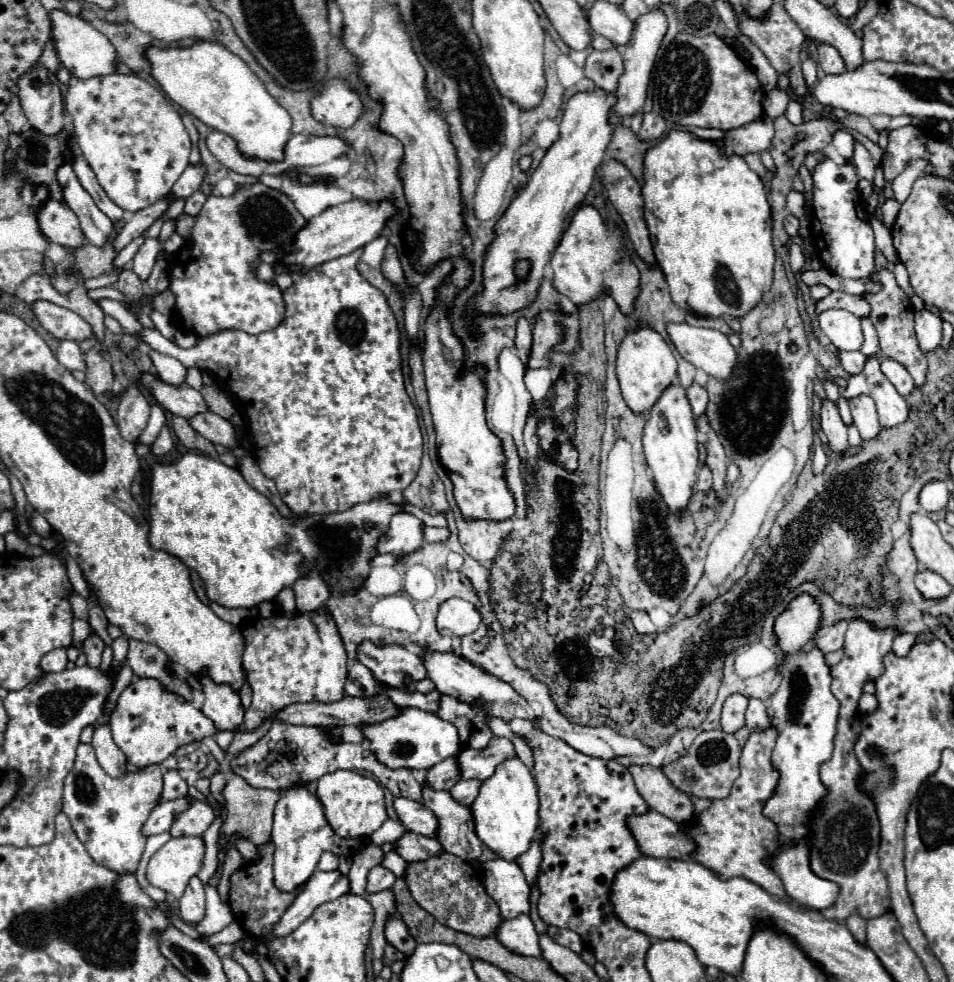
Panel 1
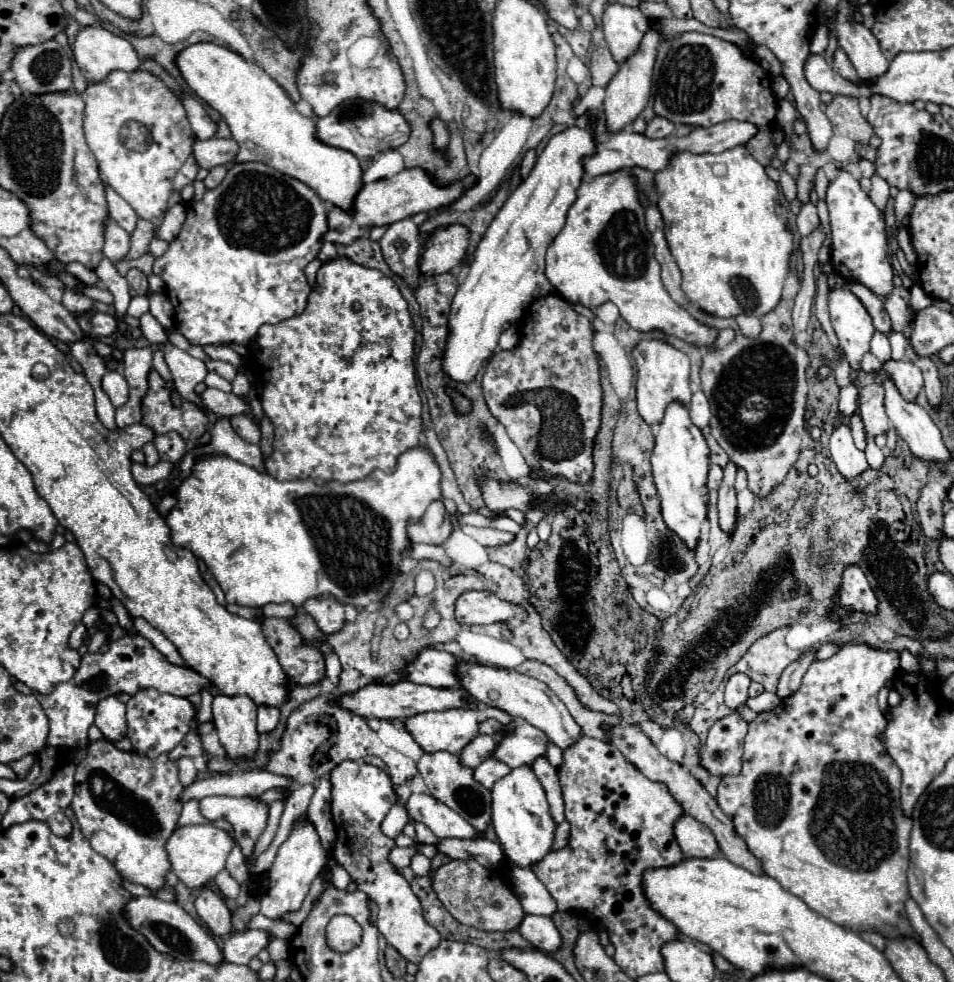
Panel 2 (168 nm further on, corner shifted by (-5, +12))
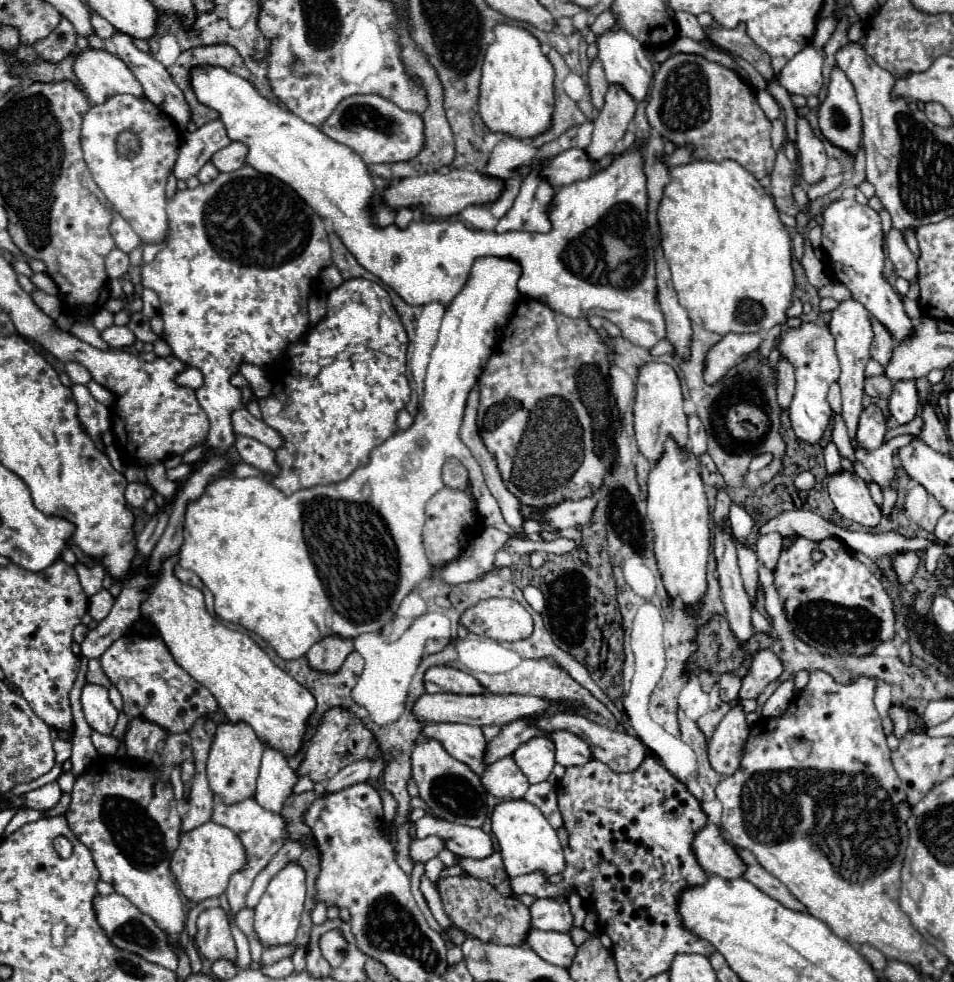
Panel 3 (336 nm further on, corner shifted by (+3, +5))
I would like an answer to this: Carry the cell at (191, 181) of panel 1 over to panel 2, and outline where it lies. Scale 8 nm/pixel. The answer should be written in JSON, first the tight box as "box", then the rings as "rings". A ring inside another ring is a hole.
{"box":[193,138,239,168],"rings":[[[209,138],[205,142],[197,140],[193,154],[201,168],[213,168],[219,164],[233,164],[239,146],[233,138]]]}

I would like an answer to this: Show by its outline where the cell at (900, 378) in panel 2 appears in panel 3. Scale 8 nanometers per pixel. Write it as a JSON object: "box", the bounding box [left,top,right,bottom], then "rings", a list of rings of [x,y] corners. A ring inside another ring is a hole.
{"box":[889,381,919,423],"rings":[[[897,381],[889,397],[889,411],[897,423],[907,423],[915,417],[919,405],[919,395],[915,381]]]}

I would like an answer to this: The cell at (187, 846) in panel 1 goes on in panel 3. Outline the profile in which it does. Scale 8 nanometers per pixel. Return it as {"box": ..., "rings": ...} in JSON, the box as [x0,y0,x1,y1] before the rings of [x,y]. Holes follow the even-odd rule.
{"box":[171,821,245,903],"rings":[[[207,821],[191,831],[183,831],[179,835],[179,847],[171,855],[171,873],[179,883],[181,893],[191,899],[193,903],[199,903],[207,897],[219,897],[227,889],[229,877],[239,871],[245,863],[245,849],[239,841],[239,837],[213,821]]]}

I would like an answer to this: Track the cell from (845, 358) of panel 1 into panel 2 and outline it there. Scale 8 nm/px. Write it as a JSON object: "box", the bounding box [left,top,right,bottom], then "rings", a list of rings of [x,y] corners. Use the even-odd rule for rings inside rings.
{"box":[863,354,883,374],"rings":[[[865,354],[865,358],[863,358],[863,372],[877,374],[881,368],[883,368],[883,364],[873,354]]]}

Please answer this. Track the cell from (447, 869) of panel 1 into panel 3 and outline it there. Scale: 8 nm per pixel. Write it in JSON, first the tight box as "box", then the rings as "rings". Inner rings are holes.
{"box":[437,875,531,945],"rings":[[[471,875],[445,877],[439,881],[437,891],[441,895],[445,913],[449,915],[453,925],[463,933],[499,945],[519,945],[525,941],[525,935],[531,927],[529,907],[525,907],[515,897],[503,897],[491,883],[475,879]]]}

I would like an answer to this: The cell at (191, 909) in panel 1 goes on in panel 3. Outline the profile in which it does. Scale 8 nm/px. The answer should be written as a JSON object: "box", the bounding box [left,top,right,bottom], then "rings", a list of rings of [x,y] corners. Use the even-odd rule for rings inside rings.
{"box":[197,909,235,961],"rings":[[[207,909],[197,917],[197,947],[199,953],[205,955],[209,961],[215,959],[231,959],[235,961],[235,941],[231,937],[231,929],[229,929],[229,921],[225,911],[219,909]]]}

